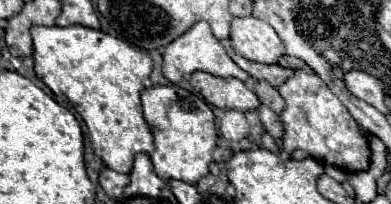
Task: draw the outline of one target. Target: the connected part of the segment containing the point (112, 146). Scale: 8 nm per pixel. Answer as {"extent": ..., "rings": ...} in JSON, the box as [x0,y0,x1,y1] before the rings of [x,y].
{"extent":[32,26,154,174],"rings":[[[32,26],[32,40],[36,76],[54,92],[58,104],[74,108],[82,116],[96,156],[108,168],[130,174],[136,154],[154,152],[154,138],[140,104],[142,80],[152,72],[148,52],[86,26]]]}

